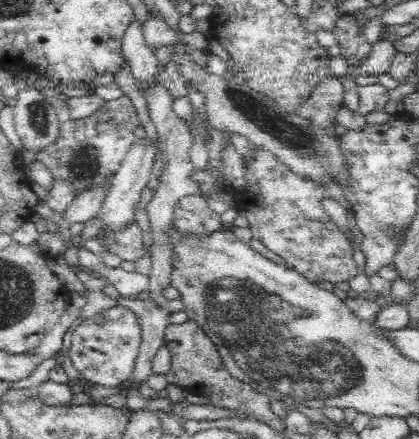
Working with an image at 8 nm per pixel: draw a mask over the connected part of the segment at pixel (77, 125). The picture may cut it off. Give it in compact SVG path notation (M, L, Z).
M126 95L113 101L105 101L100 108L96 109L90 116L80 120L68 119L60 128L54 144L48 144L46 148L36 152L36 160L45 164L45 167L52 174L55 182L66 183L73 187L73 191L79 194L82 191L90 190L92 187L102 187L118 171L120 163L127 155L132 143L137 140L134 134L139 126L139 116L130 98Z

